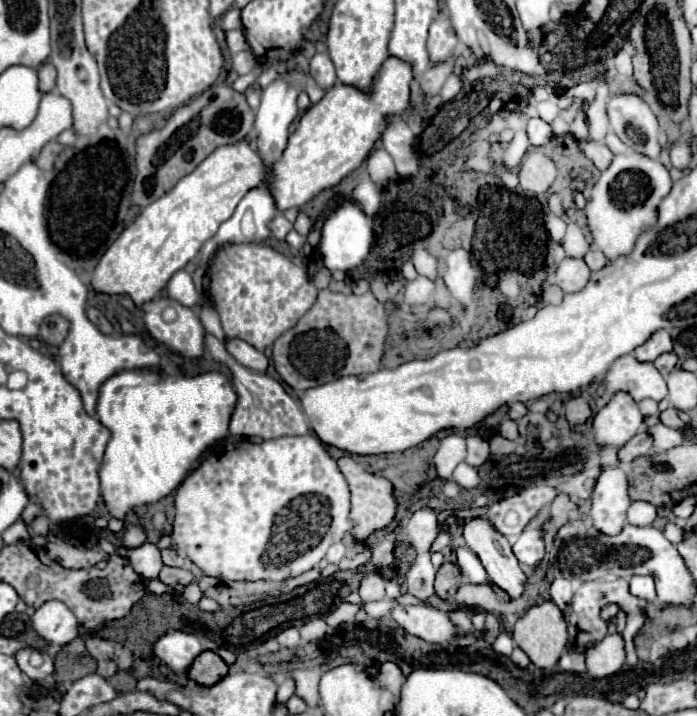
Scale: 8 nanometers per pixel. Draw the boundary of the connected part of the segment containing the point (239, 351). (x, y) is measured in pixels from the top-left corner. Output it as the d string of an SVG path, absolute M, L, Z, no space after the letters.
M228 339L226 349L240 365L244 365L244 367L248 367L252 371L264 373L268 369L268 357L262 351L248 345L246 341L242 341L242 339Z

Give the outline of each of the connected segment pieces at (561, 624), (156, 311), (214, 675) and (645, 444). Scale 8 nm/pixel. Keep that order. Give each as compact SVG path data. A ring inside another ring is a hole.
M550 601L530 607L530 609L516 621L512 639L514 639L514 643L530 657L530 661L532 661L538 669L552 669L552 667L558 663L558 659L560 659L560 655L564 653L566 643L568 643L568 631L566 631L566 621L564 621L562 611L560 611L554 603L550 603Z
M156 297L152 303L140 307L142 319L150 331L150 335L168 345L174 353L186 355L190 359L204 357L204 327L198 319L198 313L172 301L170 297ZM166 307L176 309L174 321L164 321L162 313Z
M204 651L200 653L194 663L188 667L188 677L198 683L198 685L214 685L218 683L222 677L226 677L228 673L228 665L220 659L218 653L214 651Z
M638 433L634 439L630 439L618 453L620 461L632 461L640 455L646 455L652 449L652 437L648 433Z

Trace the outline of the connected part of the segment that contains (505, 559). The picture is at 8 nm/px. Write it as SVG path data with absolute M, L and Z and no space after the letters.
M472 519L464 525L466 545L478 555L490 579L512 599L518 599L526 587L526 573L520 569L510 543L486 519Z

